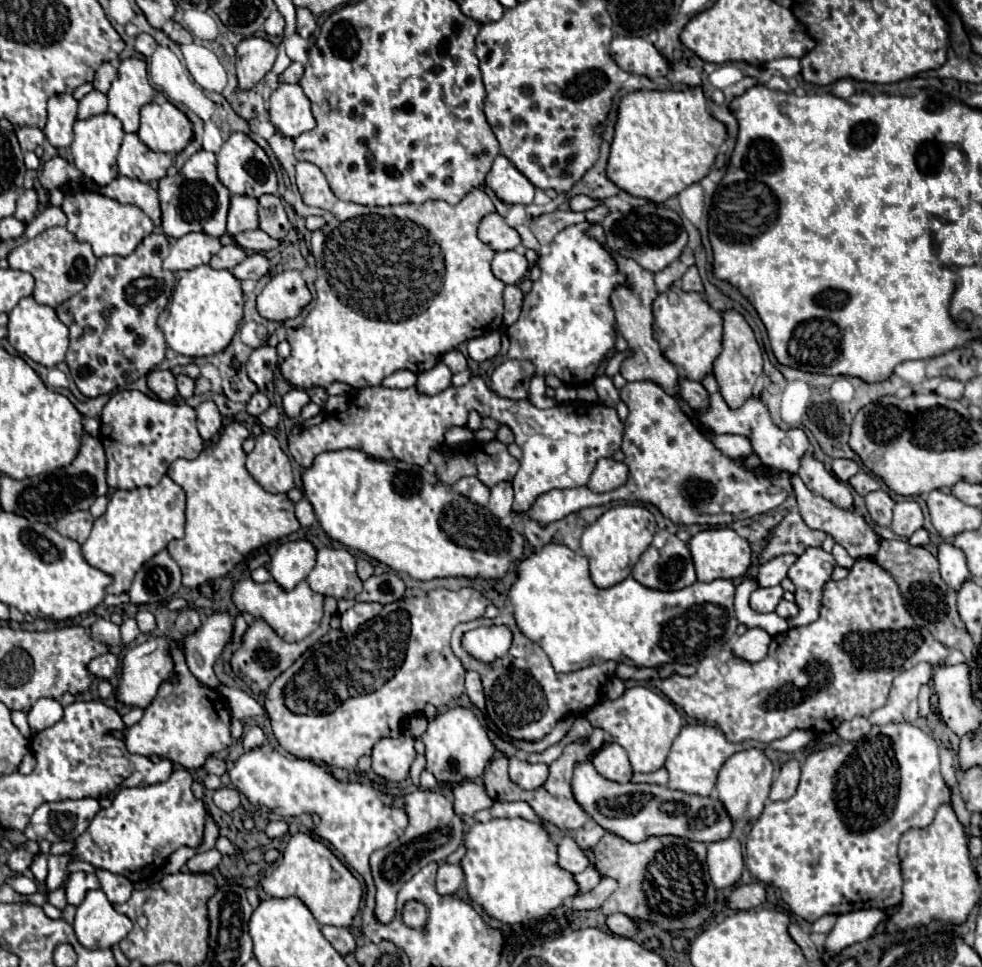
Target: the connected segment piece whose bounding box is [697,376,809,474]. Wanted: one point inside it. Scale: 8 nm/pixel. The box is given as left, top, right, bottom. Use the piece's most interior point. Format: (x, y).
(778, 449)

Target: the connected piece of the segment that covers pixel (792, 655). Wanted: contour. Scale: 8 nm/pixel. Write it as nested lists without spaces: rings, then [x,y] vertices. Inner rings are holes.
[[[857,560],[845,580],[829,580],[823,586],[819,618],[805,628],[791,628],[775,636],[765,660],[751,664],[747,660],[739,660],[729,650],[723,650],[715,658],[703,658],[695,676],[673,674],[669,678],[649,678],[647,684],[661,690],[673,704],[683,708],[689,718],[717,726],[731,742],[743,742],[749,738],[773,742],[791,734],[795,728],[821,734],[833,732],[841,722],[855,716],[867,718],[873,710],[885,704],[891,682],[897,674],[919,662],[939,666],[947,654],[949,650],[943,644],[915,626],[911,614],[903,606],[895,580],[875,562]]]

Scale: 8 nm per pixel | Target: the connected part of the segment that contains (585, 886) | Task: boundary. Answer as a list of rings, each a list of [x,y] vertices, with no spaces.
[[[587,866],[581,874],[575,874],[575,884],[577,884],[577,894],[583,894],[583,892],[589,892],[591,888],[595,888],[595,884],[599,884],[599,872],[595,870],[595,866]]]

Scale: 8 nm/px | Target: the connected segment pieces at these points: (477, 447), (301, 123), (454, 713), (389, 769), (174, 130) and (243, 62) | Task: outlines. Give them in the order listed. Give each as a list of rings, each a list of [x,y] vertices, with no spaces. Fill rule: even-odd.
[[[471,440],[467,444],[461,444],[457,448],[449,448],[449,446],[437,446],[435,450],[431,450],[429,456],[431,464],[435,466],[435,476],[439,482],[453,486],[459,478],[463,476],[475,476],[479,478],[485,486],[493,488],[499,482],[511,482],[511,478],[517,472],[517,460],[507,452],[507,446],[501,444],[499,440],[491,440],[491,442],[479,442],[479,440]]]
[[[279,84],[271,92],[269,116],[275,128],[289,138],[297,138],[299,134],[315,128],[311,102],[299,84]]]
[[[461,706],[449,708],[447,712],[431,720],[421,740],[425,744],[427,770],[439,782],[445,782],[445,784],[461,782],[461,770],[463,770],[463,778],[467,780],[479,778],[495,754],[495,746],[491,744],[487,732],[481,728],[477,716],[469,708],[461,708]]]
[[[403,734],[401,738],[383,738],[371,754],[373,772],[391,782],[403,782],[409,776],[409,768],[415,760],[413,736]]]
[[[151,102],[141,110],[139,138],[153,152],[179,154],[193,138],[191,120],[171,102]]]
[[[245,38],[235,48],[235,72],[239,90],[255,88],[271,72],[277,48],[263,38]]]

